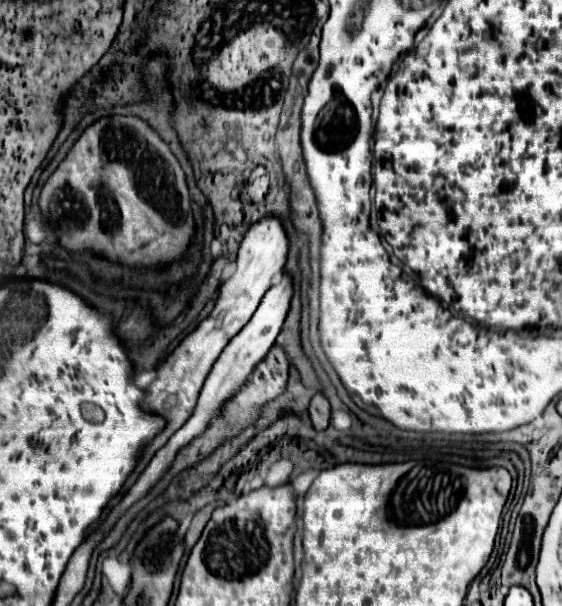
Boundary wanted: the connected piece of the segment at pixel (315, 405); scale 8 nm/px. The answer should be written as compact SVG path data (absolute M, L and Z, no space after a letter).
M316 392L310 400L310 406L308 406L308 414L310 414L310 420L314 424L314 428L326 428L328 422L330 422L330 404L328 404L328 398L322 394L322 392Z

